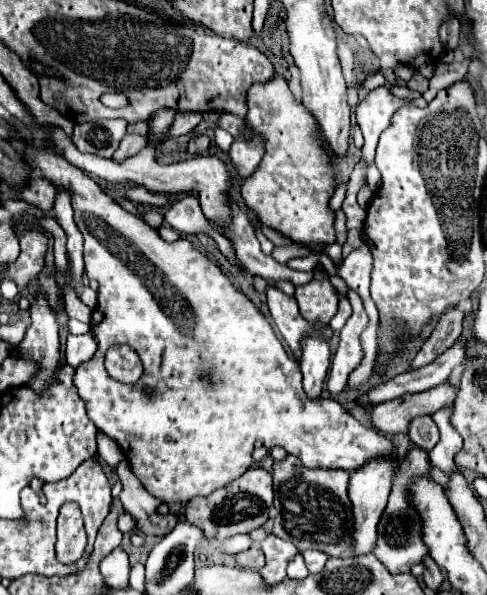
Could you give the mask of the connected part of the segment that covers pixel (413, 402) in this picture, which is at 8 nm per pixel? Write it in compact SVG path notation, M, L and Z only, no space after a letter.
M440 384L426 392L404 394L400 398L376 404L368 408L372 426L382 434L406 434L406 428L414 416L432 414L438 408L452 404L456 388L452 384Z

